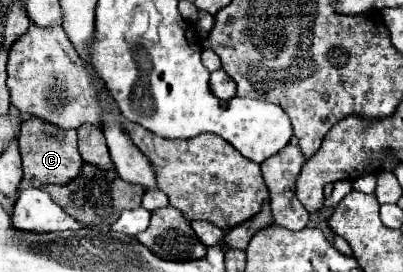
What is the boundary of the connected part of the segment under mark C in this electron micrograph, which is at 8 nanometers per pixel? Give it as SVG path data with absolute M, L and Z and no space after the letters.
M29 117L21 125L21 133L17 137L17 143L19 143L21 159L23 159L21 189L39 187L39 185L45 185L45 183L65 185L65 183L73 181L83 167L83 159L77 151L75 129L61 129L61 127L55 127L53 123L47 123L43 119Z

